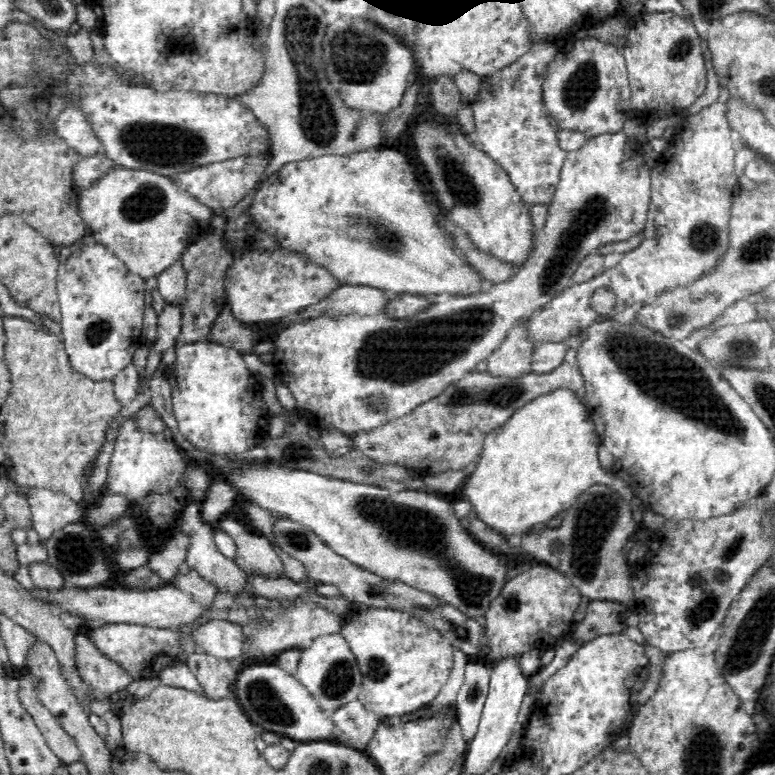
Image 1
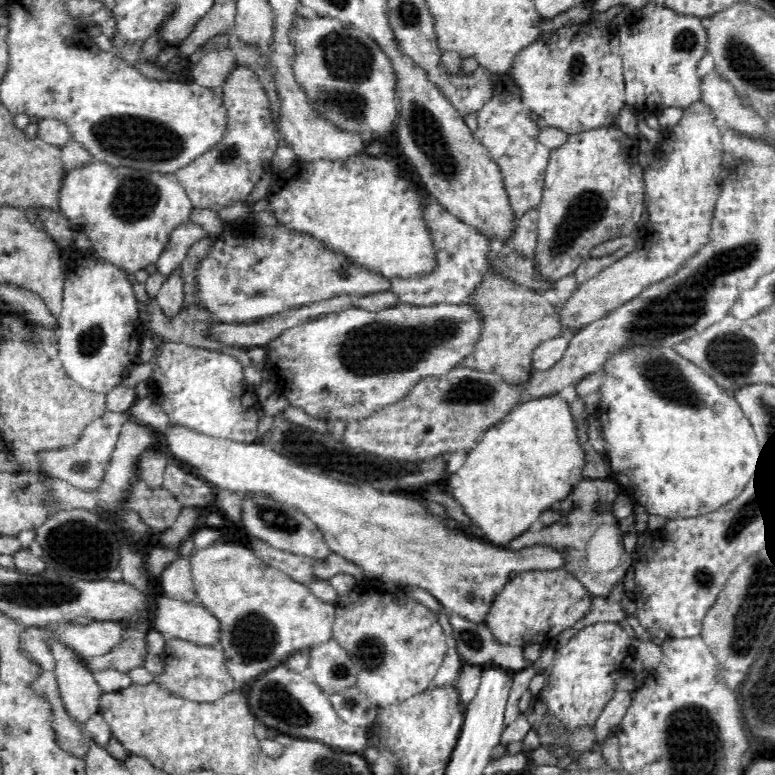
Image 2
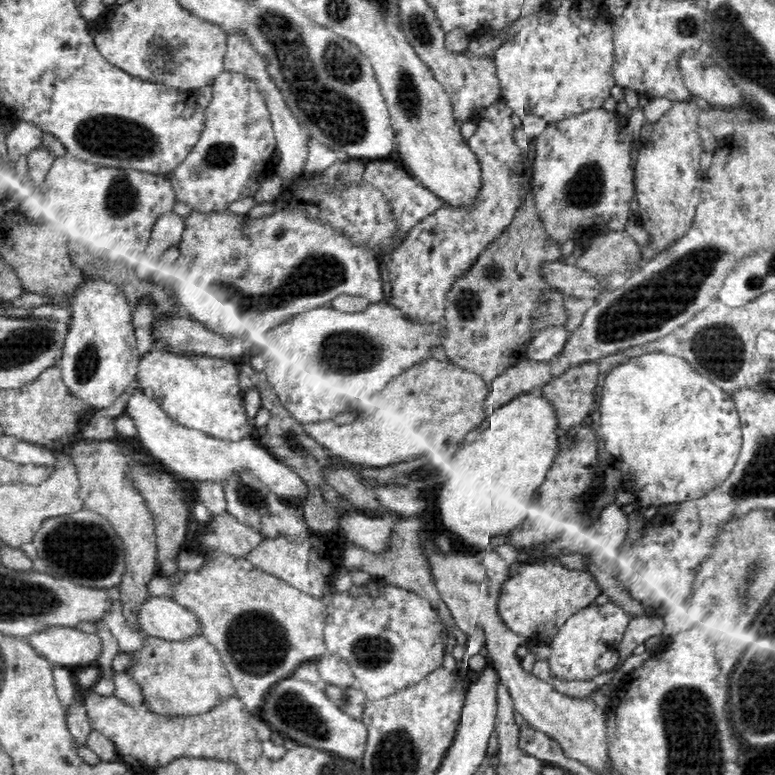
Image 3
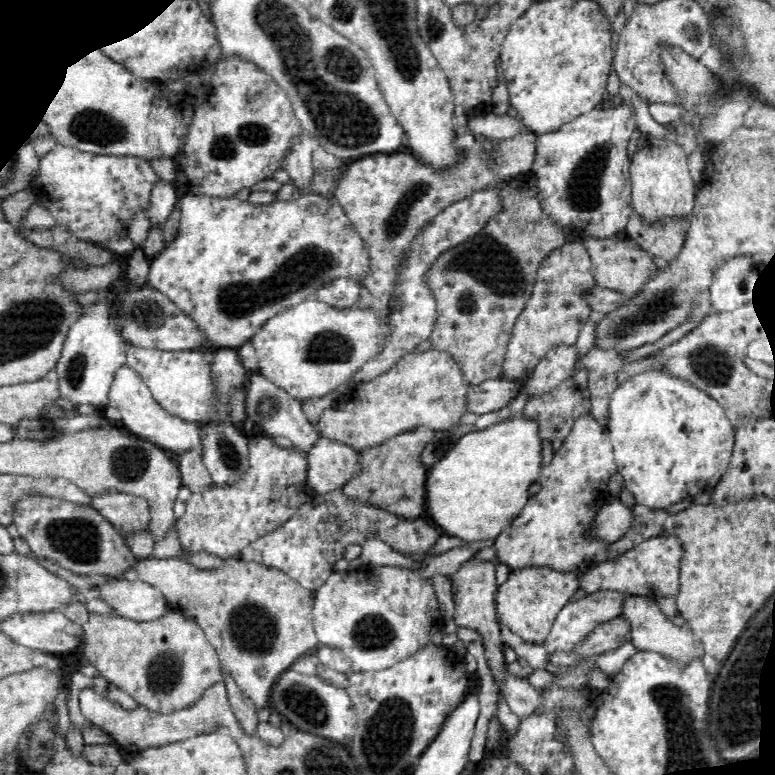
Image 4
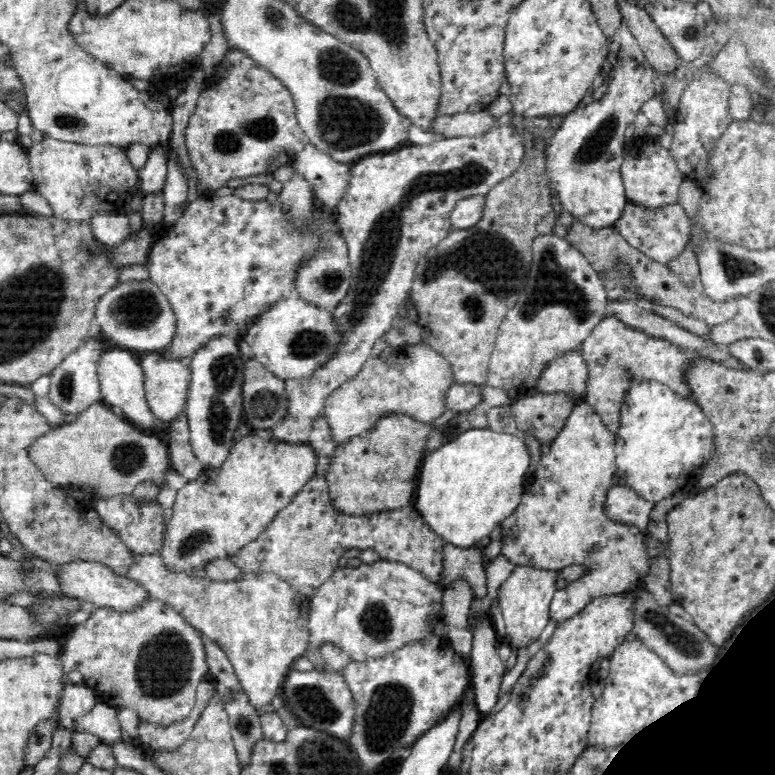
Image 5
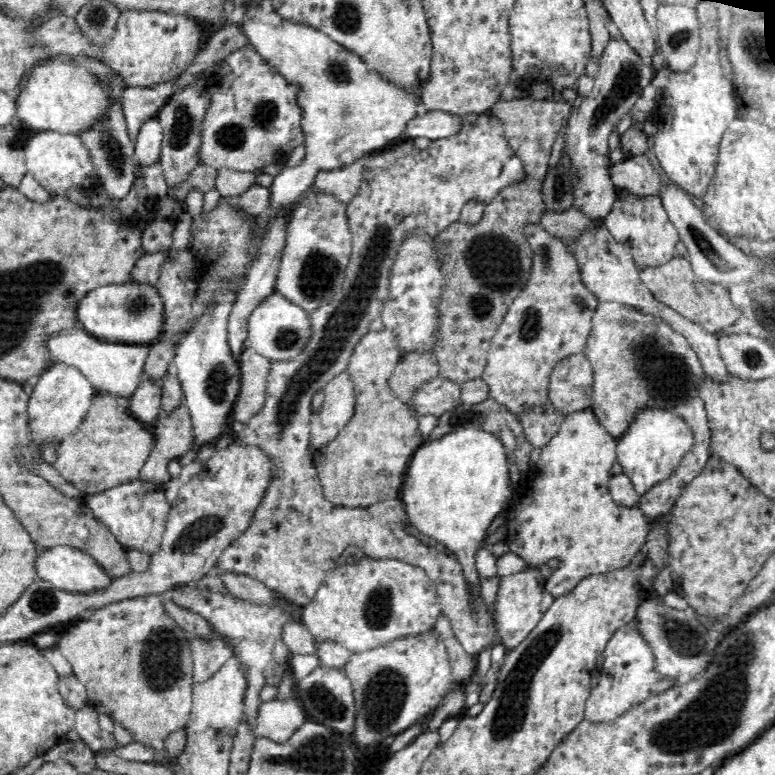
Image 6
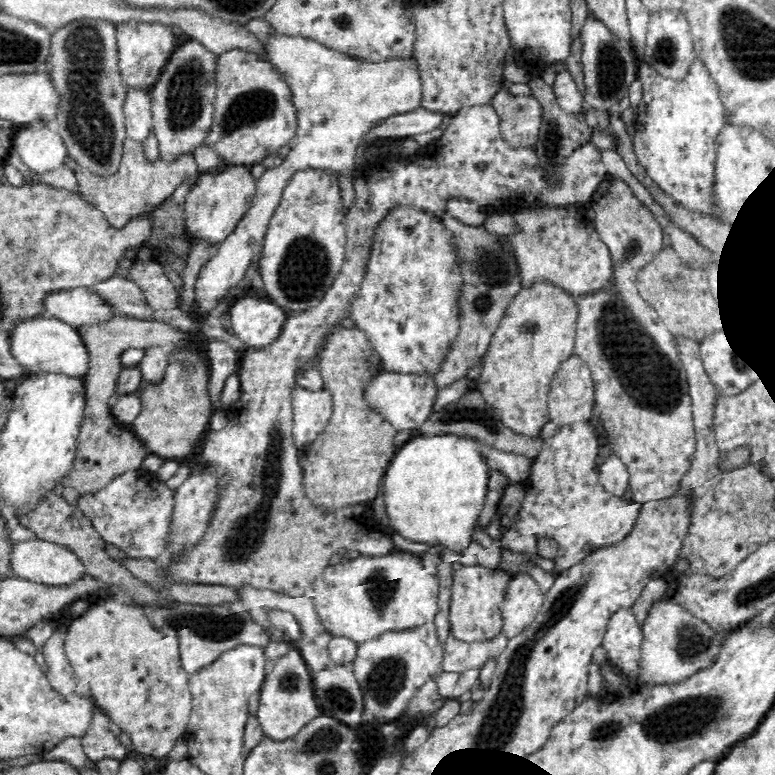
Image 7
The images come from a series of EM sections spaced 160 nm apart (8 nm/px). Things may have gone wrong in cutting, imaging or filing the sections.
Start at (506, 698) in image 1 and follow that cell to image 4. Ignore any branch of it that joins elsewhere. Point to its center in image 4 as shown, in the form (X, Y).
(441, 766)

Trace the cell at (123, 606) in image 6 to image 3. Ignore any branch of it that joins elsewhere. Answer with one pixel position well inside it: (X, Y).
(178, 678)

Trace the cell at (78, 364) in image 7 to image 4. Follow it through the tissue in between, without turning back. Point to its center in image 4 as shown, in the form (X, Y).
(141, 414)

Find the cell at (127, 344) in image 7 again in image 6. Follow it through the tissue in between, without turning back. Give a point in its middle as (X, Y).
(109, 449)

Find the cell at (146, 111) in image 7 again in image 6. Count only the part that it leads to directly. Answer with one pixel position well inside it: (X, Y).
(149, 147)

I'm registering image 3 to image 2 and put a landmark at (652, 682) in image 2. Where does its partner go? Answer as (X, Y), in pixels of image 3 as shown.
(656, 677)

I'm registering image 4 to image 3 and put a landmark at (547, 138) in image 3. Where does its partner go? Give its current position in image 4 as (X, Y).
(550, 147)

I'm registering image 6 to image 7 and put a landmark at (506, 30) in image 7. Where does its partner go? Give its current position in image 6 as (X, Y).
(512, 28)

